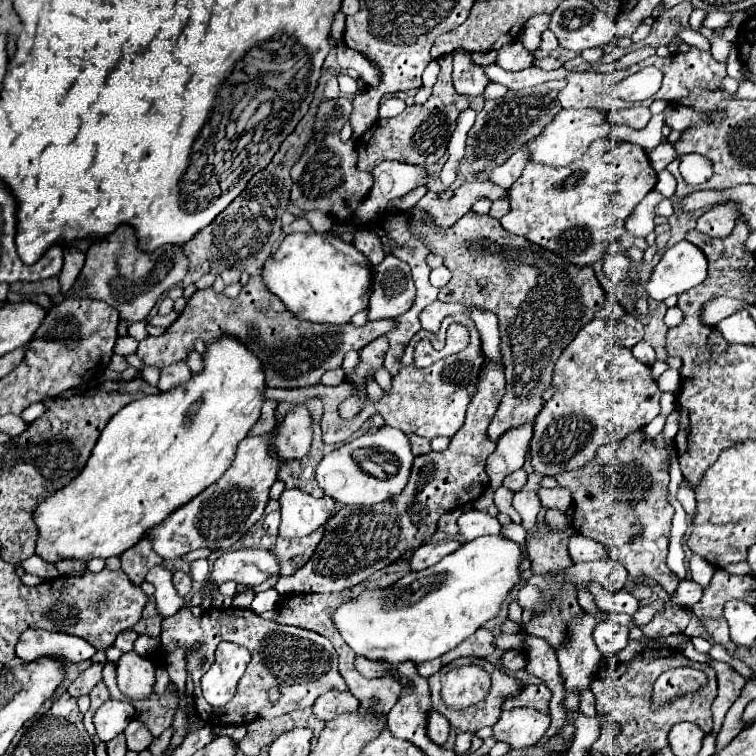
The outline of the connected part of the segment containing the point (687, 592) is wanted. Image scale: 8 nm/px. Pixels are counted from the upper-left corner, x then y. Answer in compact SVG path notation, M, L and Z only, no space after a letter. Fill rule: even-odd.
M684 578L684 580L680 580L678 588L674 590L674 594L668 600L671 600L673 606L684 604L684 606L692 608L700 598L702 598L702 586L690 578Z

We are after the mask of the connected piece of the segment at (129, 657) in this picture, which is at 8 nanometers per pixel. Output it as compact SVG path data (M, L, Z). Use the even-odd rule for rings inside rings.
M134 650L118 660L118 688L130 700L144 700L154 694L156 664Z

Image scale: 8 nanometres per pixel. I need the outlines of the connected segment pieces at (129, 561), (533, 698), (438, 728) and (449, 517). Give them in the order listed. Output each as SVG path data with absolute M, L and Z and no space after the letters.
M142 538L138 544L134 544L132 548L128 548L122 556L122 570L130 576L130 580L134 584L142 584L146 572L158 564L162 564L162 558L150 548L150 540Z
M540 684L540 686L526 686L522 690L522 694L518 694L516 698L506 700L502 708L510 710L510 708L516 708L516 706L530 706L530 708L548 712L550 698L552 698L552 692L550 692L548 686L544 686L544 684Z
M432 710L432 712L428 712L426 732L428 732L428 738L430 738L434 744L442 746L442 744L446 742L446 738L448 738L450 724L448 724L448 720L446 720L446 718L442 718L436 710Z
M454 508L454 510L446 512L446 514L438 520L438 528L440 528L442 532L448 532L448 534L456 536L456 534L458 534L456 520L458 520L458 516L460 516L460 514L462 514L462 510L460 510L460 508Z

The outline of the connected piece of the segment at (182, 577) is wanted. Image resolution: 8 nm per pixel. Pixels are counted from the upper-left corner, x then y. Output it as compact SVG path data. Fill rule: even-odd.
M174 572L172 582L174 582L174 588L176 588L178 596L182 596L182 598L184 598L184 596L190 592L190 588L192 588L192 578L190 578L188 572Z

